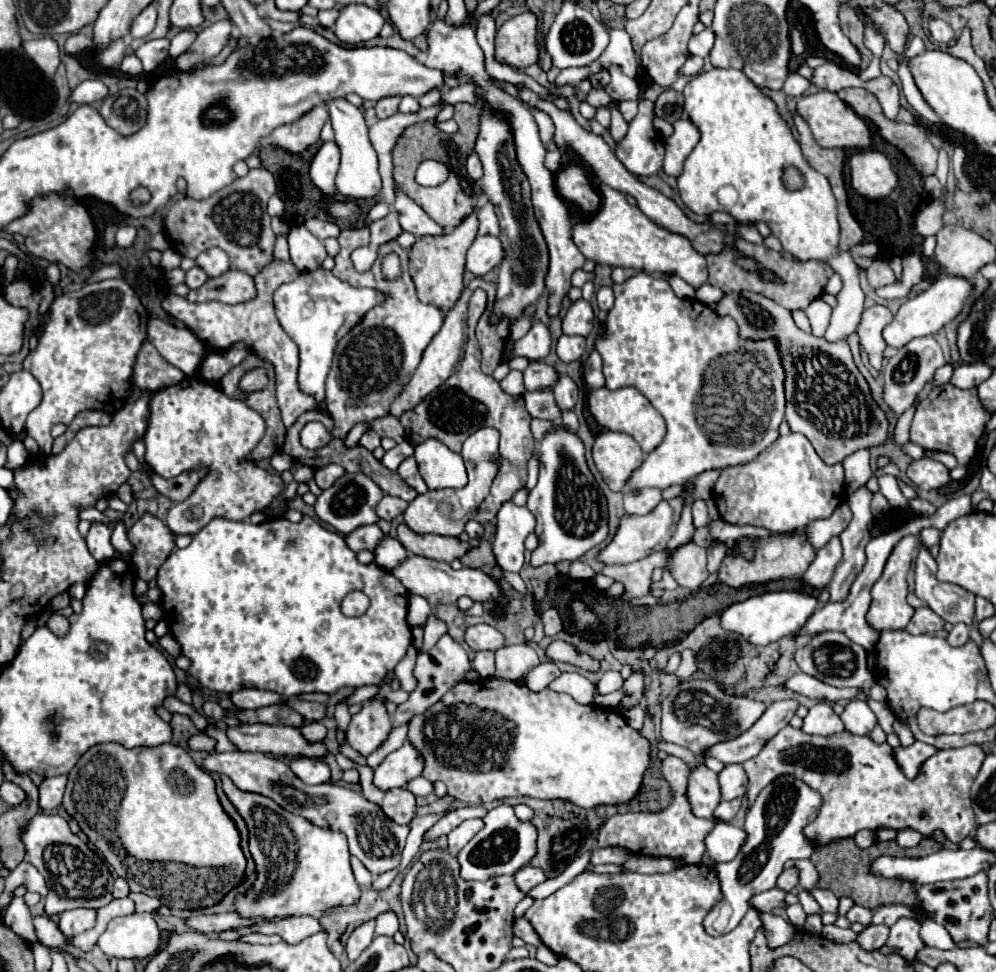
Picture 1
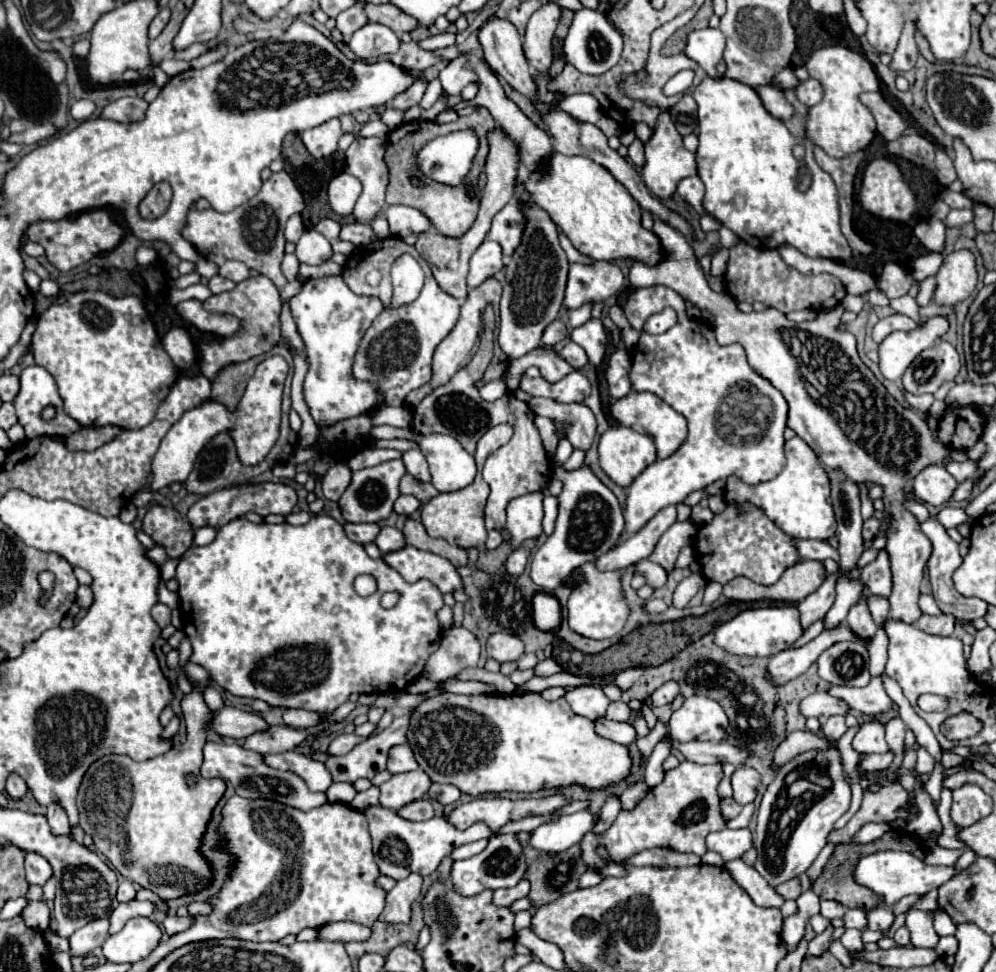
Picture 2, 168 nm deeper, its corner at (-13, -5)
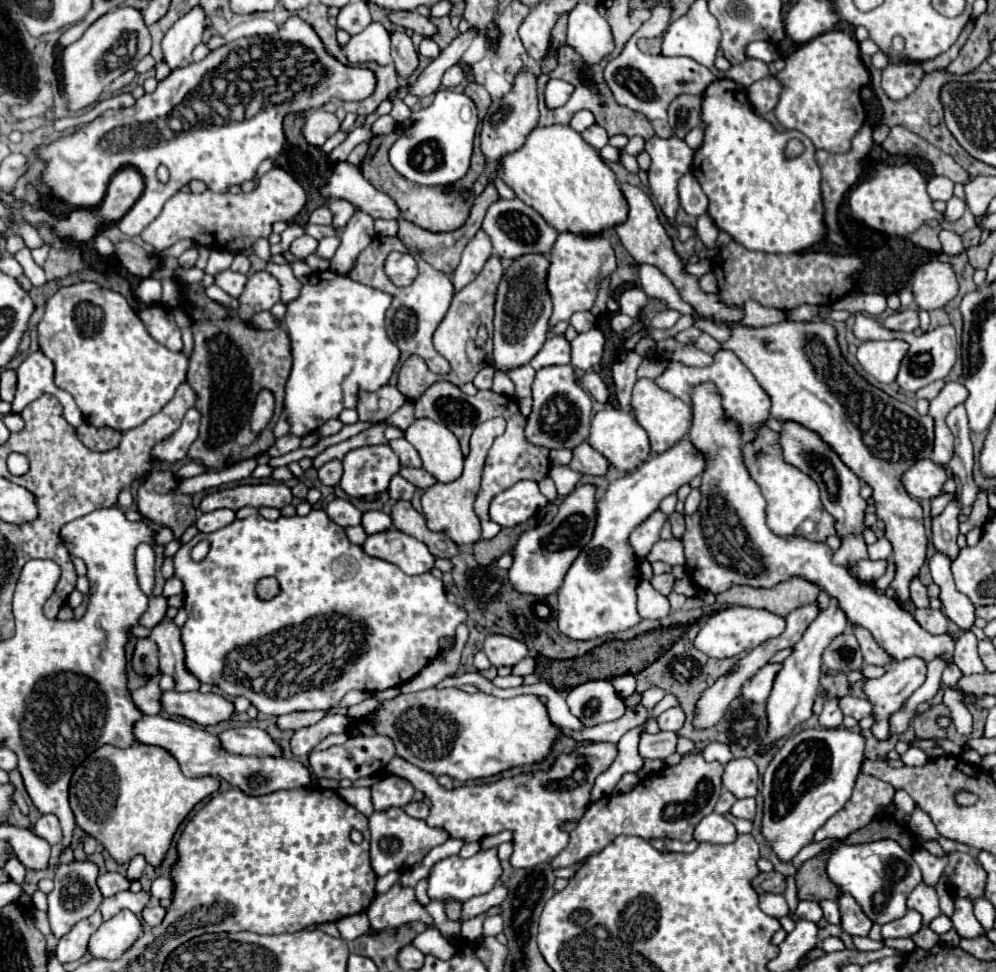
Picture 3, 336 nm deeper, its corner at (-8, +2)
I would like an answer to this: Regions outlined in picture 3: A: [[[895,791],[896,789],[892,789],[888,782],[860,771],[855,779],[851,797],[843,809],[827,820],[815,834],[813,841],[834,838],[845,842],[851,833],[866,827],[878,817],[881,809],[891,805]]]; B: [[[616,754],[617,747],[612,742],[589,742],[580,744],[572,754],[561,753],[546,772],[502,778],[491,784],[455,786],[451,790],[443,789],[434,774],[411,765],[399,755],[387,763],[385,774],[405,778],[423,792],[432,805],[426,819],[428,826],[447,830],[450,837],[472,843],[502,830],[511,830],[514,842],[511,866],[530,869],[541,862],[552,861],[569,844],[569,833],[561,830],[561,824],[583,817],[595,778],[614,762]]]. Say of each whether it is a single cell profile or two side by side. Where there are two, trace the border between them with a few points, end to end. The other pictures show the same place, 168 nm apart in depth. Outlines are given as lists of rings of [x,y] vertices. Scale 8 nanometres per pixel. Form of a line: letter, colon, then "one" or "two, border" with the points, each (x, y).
A: one
B: one

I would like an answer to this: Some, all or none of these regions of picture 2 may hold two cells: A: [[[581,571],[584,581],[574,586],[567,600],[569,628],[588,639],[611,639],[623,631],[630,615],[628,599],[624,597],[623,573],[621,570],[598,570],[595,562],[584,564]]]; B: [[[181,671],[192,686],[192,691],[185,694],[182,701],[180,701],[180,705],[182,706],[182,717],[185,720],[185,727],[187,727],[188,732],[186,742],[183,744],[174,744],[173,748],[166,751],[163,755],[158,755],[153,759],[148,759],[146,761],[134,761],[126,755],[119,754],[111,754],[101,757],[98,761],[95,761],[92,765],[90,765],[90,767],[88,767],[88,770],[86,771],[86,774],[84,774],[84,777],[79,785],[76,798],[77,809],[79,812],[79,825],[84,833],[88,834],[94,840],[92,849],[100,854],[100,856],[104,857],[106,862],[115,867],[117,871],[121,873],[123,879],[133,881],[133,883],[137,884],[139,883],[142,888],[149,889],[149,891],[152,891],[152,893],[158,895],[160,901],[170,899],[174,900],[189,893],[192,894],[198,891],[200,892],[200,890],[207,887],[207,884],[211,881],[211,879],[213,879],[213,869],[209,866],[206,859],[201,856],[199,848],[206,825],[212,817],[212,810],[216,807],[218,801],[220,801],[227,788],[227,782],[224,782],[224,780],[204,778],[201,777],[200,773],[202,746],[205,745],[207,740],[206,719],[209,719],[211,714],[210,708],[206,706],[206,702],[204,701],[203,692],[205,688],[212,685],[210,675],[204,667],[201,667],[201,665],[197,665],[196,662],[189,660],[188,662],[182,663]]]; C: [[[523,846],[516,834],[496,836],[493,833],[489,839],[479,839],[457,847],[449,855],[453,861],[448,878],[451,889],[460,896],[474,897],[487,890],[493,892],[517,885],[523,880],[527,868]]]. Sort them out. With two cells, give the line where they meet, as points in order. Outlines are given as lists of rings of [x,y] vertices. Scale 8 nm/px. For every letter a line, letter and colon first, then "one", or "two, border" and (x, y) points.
A: one
B: one
C: two, border (489, 839), (485, 846), (475, 855), (453, 862)

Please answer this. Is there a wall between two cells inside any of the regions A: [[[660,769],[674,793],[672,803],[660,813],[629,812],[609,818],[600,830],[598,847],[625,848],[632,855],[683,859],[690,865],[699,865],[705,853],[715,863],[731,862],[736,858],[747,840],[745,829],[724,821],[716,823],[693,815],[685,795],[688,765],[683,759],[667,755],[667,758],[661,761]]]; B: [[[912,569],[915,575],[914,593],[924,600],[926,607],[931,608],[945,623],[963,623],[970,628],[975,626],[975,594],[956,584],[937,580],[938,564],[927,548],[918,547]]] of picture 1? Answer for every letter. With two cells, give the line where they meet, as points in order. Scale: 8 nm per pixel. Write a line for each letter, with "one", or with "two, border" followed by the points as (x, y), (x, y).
A: two, border (715, 822), (704, 839), (706, 852)
B: one

